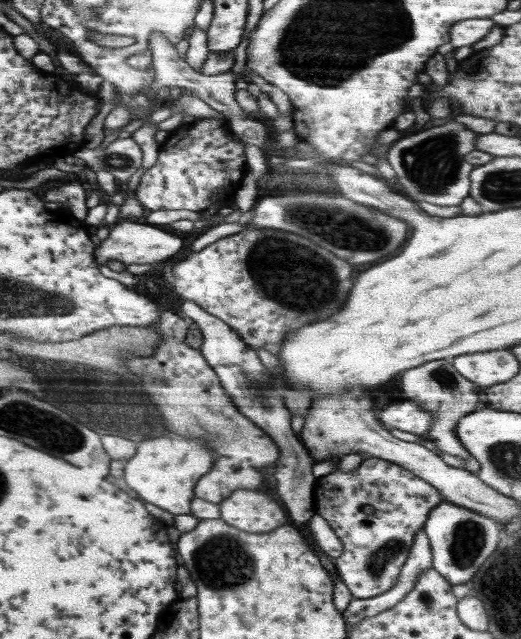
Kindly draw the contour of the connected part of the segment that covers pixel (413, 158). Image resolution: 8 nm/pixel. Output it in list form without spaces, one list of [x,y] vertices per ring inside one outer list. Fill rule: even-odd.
[[[450,121],[446,125],[432,127],[422,133],[396,141],[386,153],[386,159],[394,167],[404,193],[410,195],[415,202],[426,201],[440,207],[460,205],[464,197],[468,197],[468,189],[470,189],[468,173],[474,169],[472,165],[460,165],[460,157],[474,151],[474,141],[476,141],[474,137],[476,133],[464,129],[464,125],[456,121]]]

